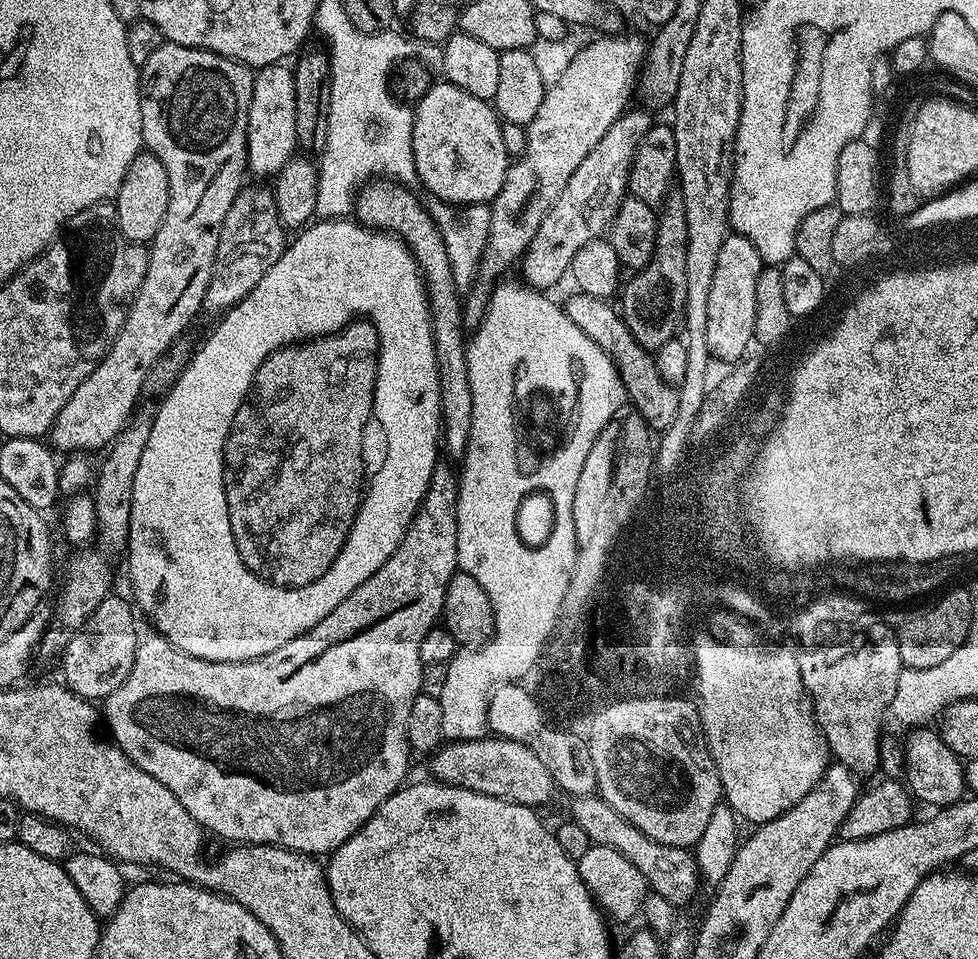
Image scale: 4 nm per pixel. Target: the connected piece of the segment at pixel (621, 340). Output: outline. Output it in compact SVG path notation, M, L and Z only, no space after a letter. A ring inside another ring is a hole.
M579 290L573 293L568 301L563 301L564 313L570 318L570 322L574 322L574 326L578 326L578 330L582 330L582 334L586 334L586 338L594 338L594 342L598 342L602 351L612 359L624 383L627 403L648 423L649 428L671 429L677 423L676 412L680 409L680 398L677 389L667 384L658 374L655 355L635 340L624 317L615 307L612 309L608 305L611 303L607 299Z

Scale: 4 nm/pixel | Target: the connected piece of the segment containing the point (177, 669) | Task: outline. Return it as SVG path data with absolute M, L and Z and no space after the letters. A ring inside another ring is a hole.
M437 463L434 474L430 478L430 486L426 490L426 494L420 503L420 509L416 511L416 516L410 522L410 526L404 532L402 542L398 546L398 550L394 550L394 554L390 554L390 558L383 566L375 572L370 578L366 578L366 582L362 582L362 586L358 586L358 590L354 590L344 599L341 604L334 606L334 610L330 610L330 614L326 614L326 618L322 622L318 622L318 626L314 626L310 630L306 630L306 634L298 634L298 638L290 638L290 642L286 642L286 646L278 646L278 650L274 650L270 654L266 654L262 658L254 658L246 662L210 662L202 658L194 658L190 654L186 654L182 650L178 650L178 646L174 646L168 639L159 634L151 634L139 641L136 646L136 657L134 658L134 666L130 666L130 674L126 678L126 682L122 682L122 686L118 686L118 690L114 690L102 704L102 720L108 723L111 739L126 754L126 758L130 758L130 762L134 762L134 766L138 766L142 770L146 770L146 774L150 774L150 778L158 778L158 782L162 782L162 786L166 786L166 790L170 790L174 794L174 798L178 798L178 802L182 802L182 806L186 806L186 810L190 810L190 818L194 818L200 823L205 833L221 836L224 840L232 840L236 844L269 844L275 848L288 848L292 852L304 852L307 856L323 857L325 854L331 854L336 849L341 848L358 829L369 820L370 817L382 806L382 802L386 802L388 796L393 796L395 792L405 783L404 775L408 772L408 756L410 757L410 749L408 747L408 723L410 722L410 706L414 706L414 698L421 695L420 683L422 682L422 674L424 673L424 665L418 658L418 646L422 646L422 638L431 628L437 627L438 621L441 619L444 610L444 599L446 598L446 586L450 582L452 575L458 571L456 559L458 558L458 534L456 533L456 489L458 487L458 476L454 471L451 463Z

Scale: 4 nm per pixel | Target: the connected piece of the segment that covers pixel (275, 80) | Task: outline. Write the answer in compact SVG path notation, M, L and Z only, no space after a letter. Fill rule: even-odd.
M287 63L267 64L259 69L252 78L252 101L248 111L248 166L247 171L256 176L272 178L297 151L296 131L294 130L294 78L292 68Z

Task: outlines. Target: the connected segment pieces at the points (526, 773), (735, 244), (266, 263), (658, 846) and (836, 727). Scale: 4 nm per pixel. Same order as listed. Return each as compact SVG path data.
M486 734L480 740L454 740L441 743L431 753L431 775L441 784L453 784L490 798L521 804L527 808L539 809L540 804L548 804L558 789L535 752L522 742L508 740L506 737Z
M730 234L718 249L714 278L710 285L710 299L706 305L706 346L717 361L736 362L754 344L754 314L758 310L758 278L765 270L765 262L748 236Z
M268 186L266 188L241 187L230 210L226 210L226 218L222 222L222 234L218 234L218 250L214 254L212 277L206 286L203 311L223 314L234 307L239 300L246 298L246 294L250 294L250 290L254 290L254 286L258 286L258 282L264 277L266 270L270 270L270 266L274 266L274 262L278 262L278 258L286 247L284 235L286 235L286 229L279 220L278 210L275 208L275 198L272 197L272 188Z
M598 794L573 796L570 803L572 803L570 818L578 826L582 826L589 845L610 846L610 850L618 850L618 854L622 854L622 858L627 858L637 868L638 874L646 878L653 893L675 906L688 904L699 894L702 879L695 855L689 849L666 846L642 834L638 826L622 818L622 814L618 814L618 810L614 810L614 806L610 806L608 801L603 800Z
M884 628L881 632L872 632L869 636L856 636L853 640L844 640L841 644L833 642L813 643L797 655L798 670L802 674L804 689L812 698L812 711L816 714L816 725L820 728L828 751L839 763L846 765L857 777L865 778L880 764L880 727L884 724L884 715L889 715L894 702L894 690L898 690L898 674L902 667L900 651L896 641L896 632Z

